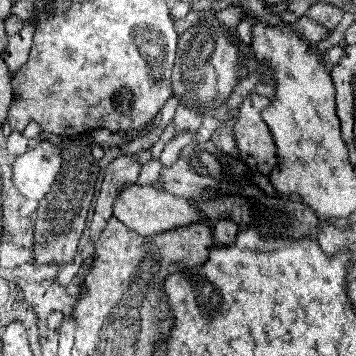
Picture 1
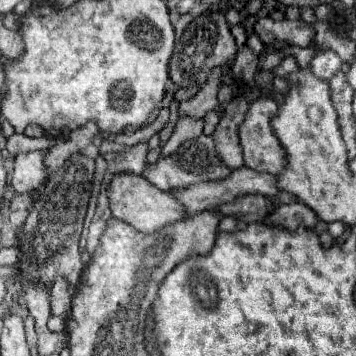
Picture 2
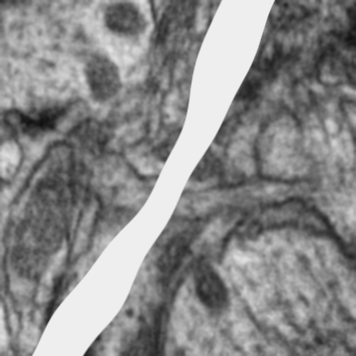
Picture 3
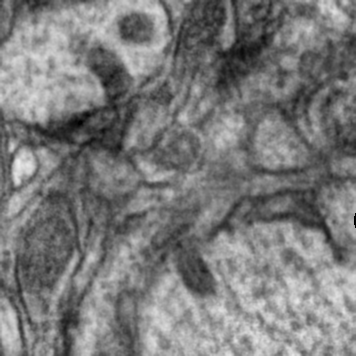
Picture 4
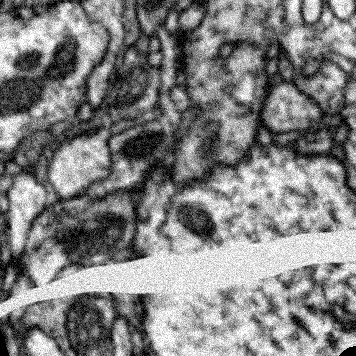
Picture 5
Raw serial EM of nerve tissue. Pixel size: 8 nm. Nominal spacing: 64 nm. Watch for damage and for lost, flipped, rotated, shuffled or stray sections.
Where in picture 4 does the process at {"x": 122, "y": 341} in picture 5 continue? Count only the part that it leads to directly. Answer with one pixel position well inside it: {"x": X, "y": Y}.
{"x": 92, "y": 258}

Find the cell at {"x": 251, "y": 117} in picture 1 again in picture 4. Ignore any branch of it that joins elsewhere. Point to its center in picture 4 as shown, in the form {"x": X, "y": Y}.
{"x": 275, "y": 147}

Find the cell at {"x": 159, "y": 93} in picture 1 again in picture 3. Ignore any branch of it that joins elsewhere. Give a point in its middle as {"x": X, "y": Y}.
{"x": 88, "y": 44}

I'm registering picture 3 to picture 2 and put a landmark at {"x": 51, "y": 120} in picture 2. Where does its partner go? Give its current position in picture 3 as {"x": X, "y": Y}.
{"x": 31, "y": 106}

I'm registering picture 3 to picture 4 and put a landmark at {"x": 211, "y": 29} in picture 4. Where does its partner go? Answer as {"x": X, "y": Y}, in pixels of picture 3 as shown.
{"x": 187, "y": 12}

